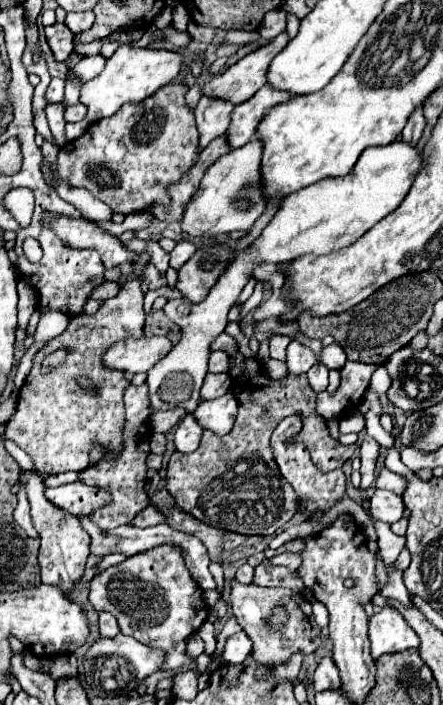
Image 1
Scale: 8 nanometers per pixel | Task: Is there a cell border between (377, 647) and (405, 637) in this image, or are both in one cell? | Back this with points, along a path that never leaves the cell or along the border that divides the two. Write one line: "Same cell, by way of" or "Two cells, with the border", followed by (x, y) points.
Same cell, by way of (391, 639)

